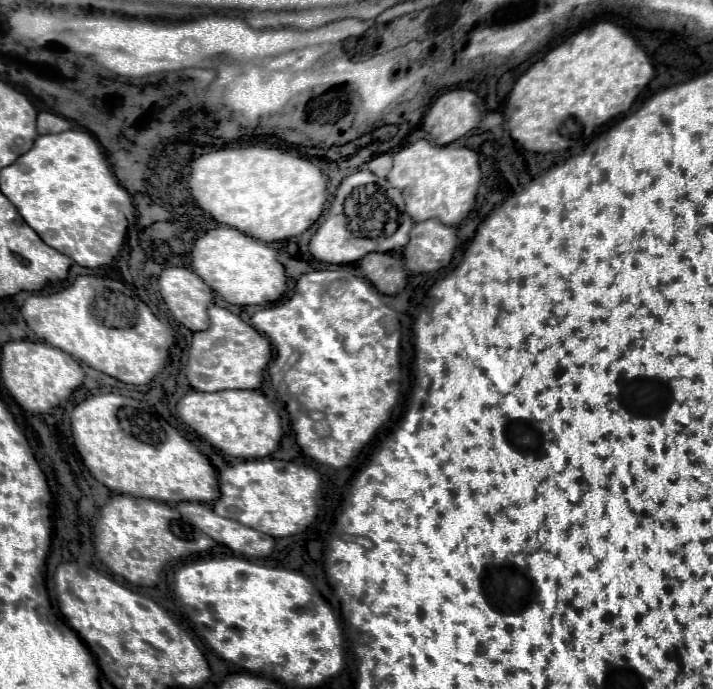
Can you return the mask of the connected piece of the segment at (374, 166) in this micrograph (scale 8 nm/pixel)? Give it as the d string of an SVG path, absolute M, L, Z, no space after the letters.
M382 153L374 159L370 159L366 165L362 165L362 169L368 169L378 177L386 177L392 169L392 153Z

